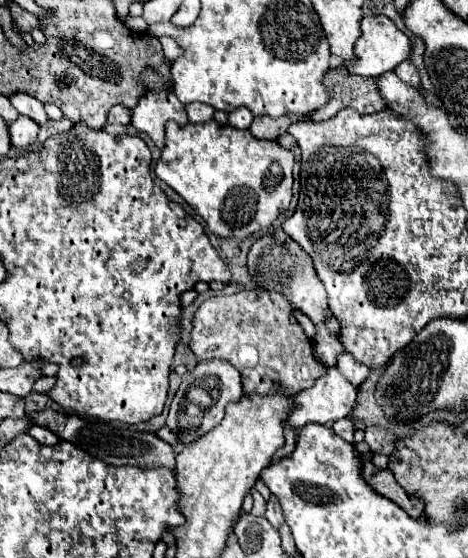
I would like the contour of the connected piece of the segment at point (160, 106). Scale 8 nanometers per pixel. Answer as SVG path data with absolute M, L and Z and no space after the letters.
M171 91L141 97L131 115L131 125L147 133L159 149L165 145L165 125L169 121L175 121L179 127L185 127L189 123L185 107Z

